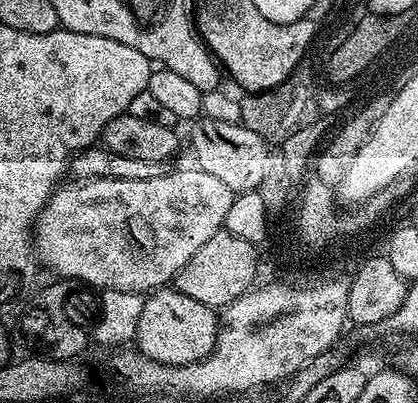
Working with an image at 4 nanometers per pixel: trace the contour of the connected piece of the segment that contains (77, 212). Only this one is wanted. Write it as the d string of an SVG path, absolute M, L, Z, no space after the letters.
M196 168L172 170L147 180L90 177L85 180L89 182L81 182L78 186L62 185L54 190L35 226L36 233L49 233L49 238L36 239L36 261L54 270L58 279L74 278L74 283L88 284L93 288L101 286L102 291L118 290L145 296L168 287L183 264L187 264L187 260L191 260L211 236L223 229L227 208L231 208L235 197L233 190L216 176L211 176L211 172Z

